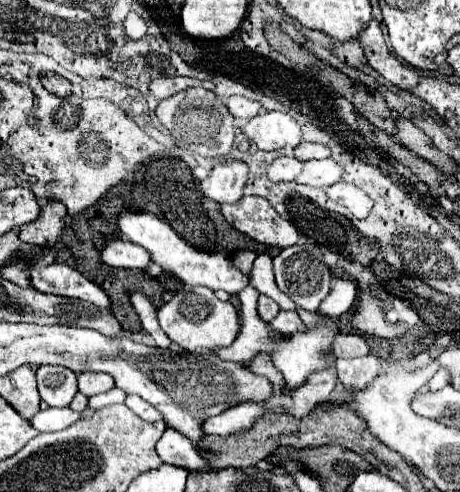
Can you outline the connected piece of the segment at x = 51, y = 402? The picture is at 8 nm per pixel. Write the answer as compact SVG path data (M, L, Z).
M42 364L36 370L38 378L38 392L40 398L48 406L68 406L78 392L76 374L68 368L60 368L56 364Z

